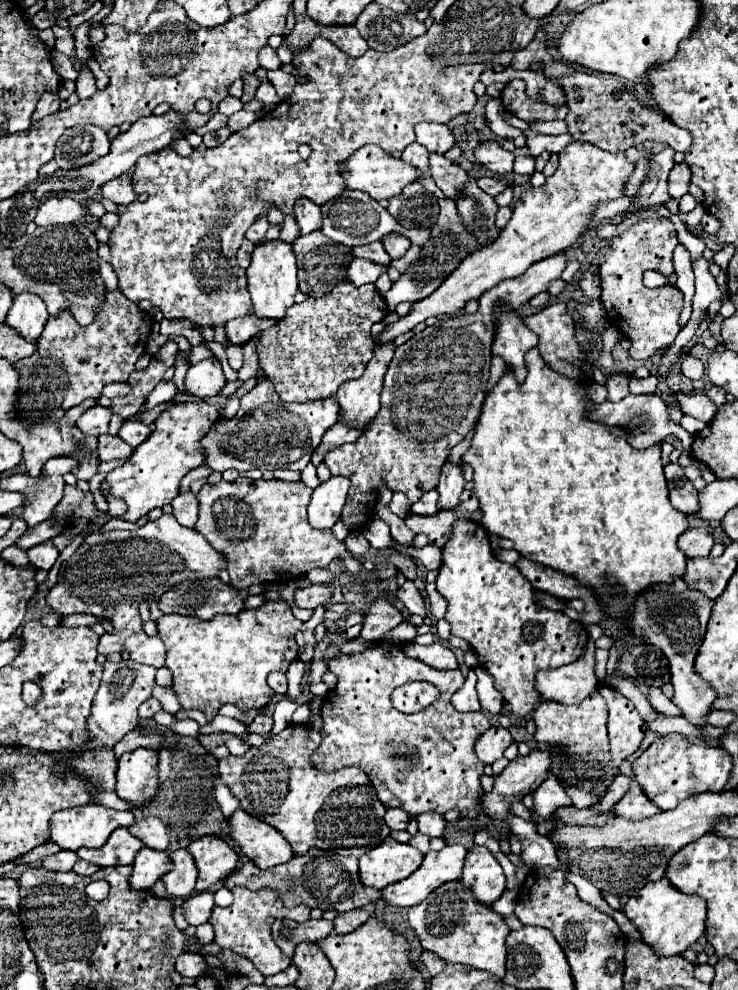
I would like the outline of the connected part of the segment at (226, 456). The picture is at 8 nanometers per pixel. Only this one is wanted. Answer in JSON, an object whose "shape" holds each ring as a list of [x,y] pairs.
{"shape":[[[262,379],[248,395],[240,399],[238,413],[230,419],[218,419],[212,431],[202,439],[206,449],[206,465],[214,471],[276,471],[276,469],[294,469],[302,471],[320,445],[322,435],[336,423],[340,415],[340,405],[334,397],[324,401],[306,401],[306,403],[284,403],[274,391],[268,379]]]}

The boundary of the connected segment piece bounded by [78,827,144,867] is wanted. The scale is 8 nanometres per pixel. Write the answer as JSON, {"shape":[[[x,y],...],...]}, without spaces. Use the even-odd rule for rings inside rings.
{"shape":[[[120,827],[116,829],[108,843],[104,843],[104,847],[100,849],[80,849],[78,857],[94,863],[98,867],[114,867],[114,865],[132,865],[134,855],[144,847],[144,843],[140,839],[136,839],[134,835],[130,835],[128,829]]]}

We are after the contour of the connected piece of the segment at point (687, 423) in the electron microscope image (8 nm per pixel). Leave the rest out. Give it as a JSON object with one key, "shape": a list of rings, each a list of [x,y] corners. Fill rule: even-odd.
{"shape":[[[684,415],[680,423],[681,426],[692,435],[696,435],[696,433],[701,431],[706,426],[706,424],[702,421],[694,419],[689,415]]]}

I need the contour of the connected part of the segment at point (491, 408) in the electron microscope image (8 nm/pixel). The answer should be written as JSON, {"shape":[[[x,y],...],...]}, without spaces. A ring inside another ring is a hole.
{"shape":[[[535,347],[525,355],[527,376],[524,383],[516,383],[512,371],[506,369],[504,377],[498,381],[498,385],[486,397],[484,407],[482,407],[482,415],[480,415],[478,425],[476,425],[476,433],[474,433],[472,445],[462,455],[462,461],[474,469],[474,487],[472,487],[472,491],[478,495],[480,509],[484,511],[484,517],[482,517],[480,523],[488,531],[488,535],[498,535],[498,537],[510,539],[514,543],[514,549],[522,557],[526,557],[530,561],[536,561],[536,563],[540,563],[544,567],[556,569],[556,571],[560,571],[564,575],[572,575],[582,587],[588,587],[598,597],[600,607],[604,611],[602,619],[598,621],[598,625],[604,631],[602,635],[612,637],[616,641],[630,639],[630,629],[628,629],[630,615],[628,613],[632,611],[632,607],[636,603],[636,595],[640,595],[642,591],[646,591],[646,589],[650,589],[650,587],[654,587],[658,583],[674,583],[674,579],[684,577],[684,573],[686,573],[686,555],[678,549],[676,541],[688,529],[688,521],[686,521],[684,513],[676,511],[670,505],[668,485],[666,485],[664,471],[662,471],[662,461],[660,461],[660,447],[648,447],[644,451],[632,449],[628,445],[628,441],[624,439],[622,431],[616,431],[616,429],[612,429],[608,425],[594,423],[594,421],[586,419],[584,411],[594,407],[594,403],[586,395],[586,389],[580,383],[572,383],[572,379],[564,379],[564,375],[560,375],[560,373],[552,371],[550,367],[546,367],[546,363],[544,363],[538,353],[539,350]]]}

